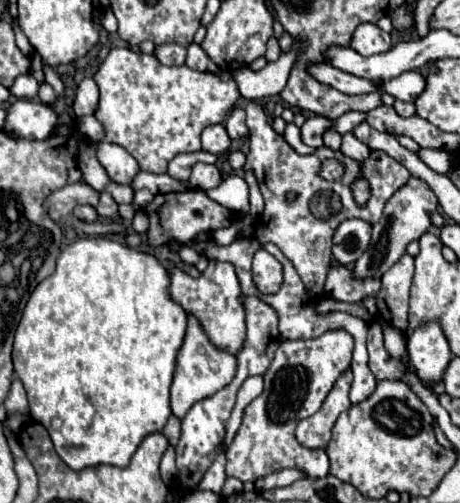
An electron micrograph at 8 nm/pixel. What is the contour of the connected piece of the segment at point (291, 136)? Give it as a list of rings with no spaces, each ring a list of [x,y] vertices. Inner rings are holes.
[[[289,123],[287,125],[287,129],[285,129],[285,133],[283,133],[283,137],[285,137],[285,141],[299,153],[299,155],[309,155],[309,153],[313,153],[315,149],[313,147],[309,147],[309,145],[305,145],[303,141],[301,141],[301,135],[299,135],[299,127],[295,125],[295,123]]]

